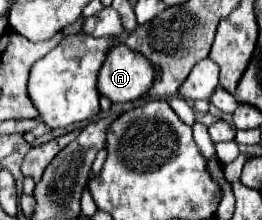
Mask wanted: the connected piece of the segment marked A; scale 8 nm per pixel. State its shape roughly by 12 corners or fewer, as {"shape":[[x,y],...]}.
{"shape":[[114,45],[98,71],[112,103],[136,101],[154,81],[152,65]]}

